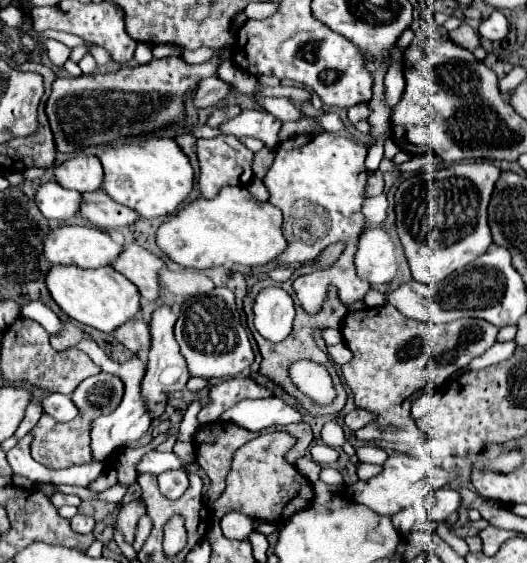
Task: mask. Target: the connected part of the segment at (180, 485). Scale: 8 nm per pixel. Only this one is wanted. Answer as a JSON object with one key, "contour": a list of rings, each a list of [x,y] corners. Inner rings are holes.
{"contour":[[[169,470],[159,474],[159,490],[167,498],[179,498],[189,486],[189,476],[185,470]]]}

